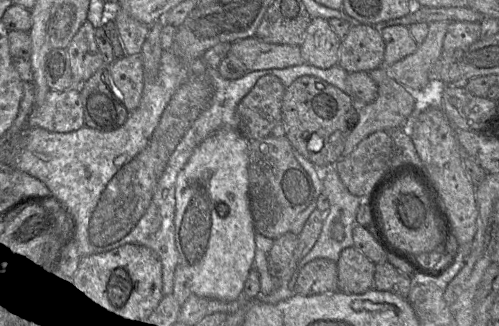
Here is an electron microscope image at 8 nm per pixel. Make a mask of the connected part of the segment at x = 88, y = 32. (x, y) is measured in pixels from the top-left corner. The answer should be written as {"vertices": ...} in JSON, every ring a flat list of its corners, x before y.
{"vertices":[[88,21,79,28,66,50,74,79,86,82,104,66,95,41,95,28]]}

